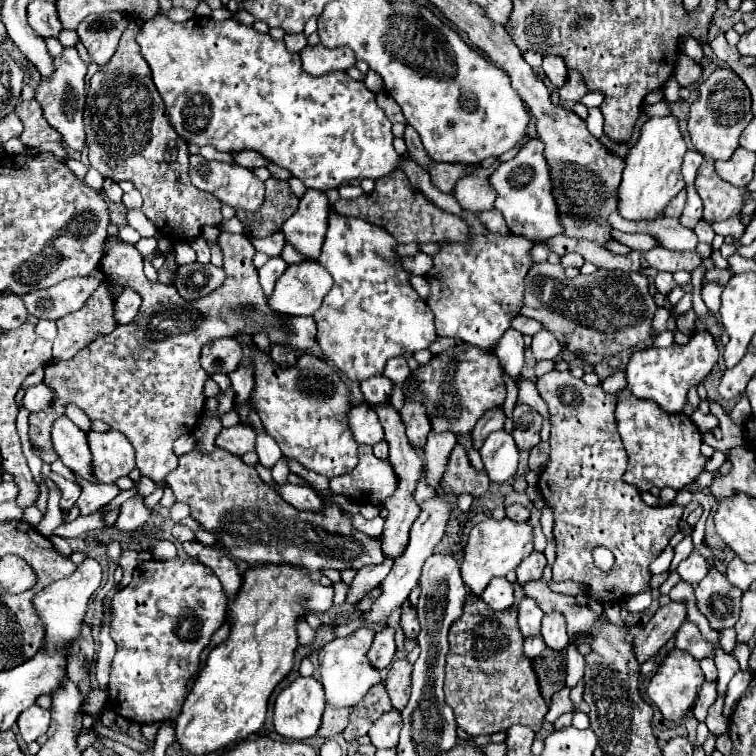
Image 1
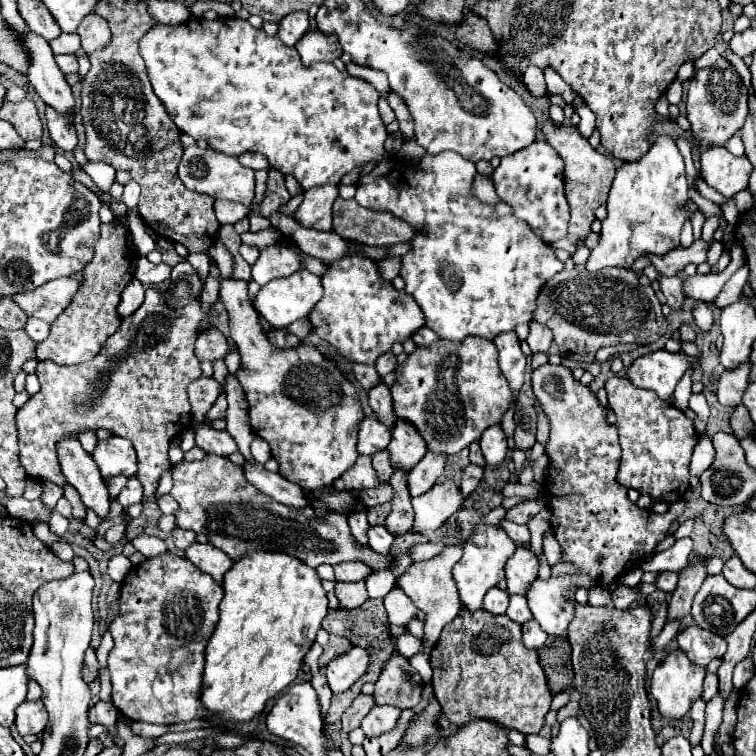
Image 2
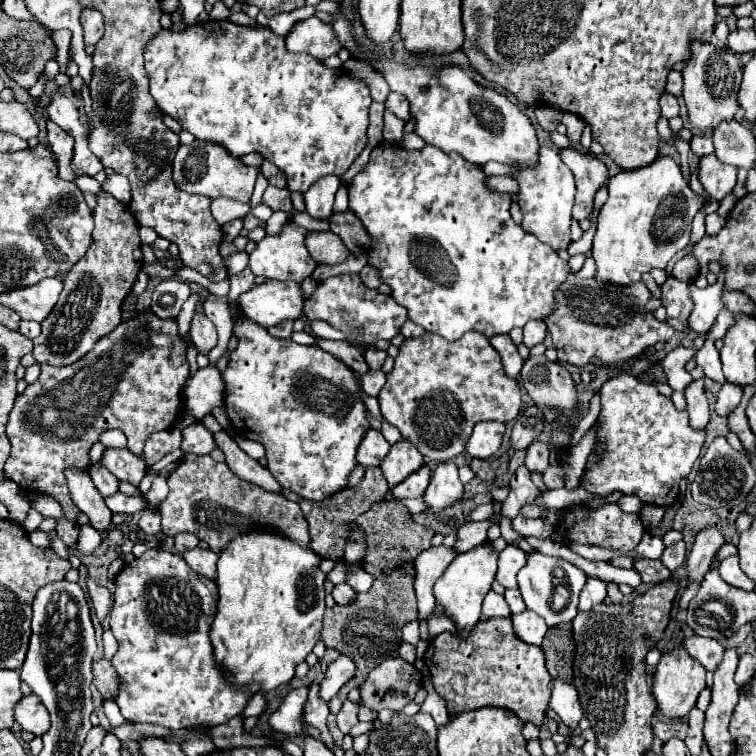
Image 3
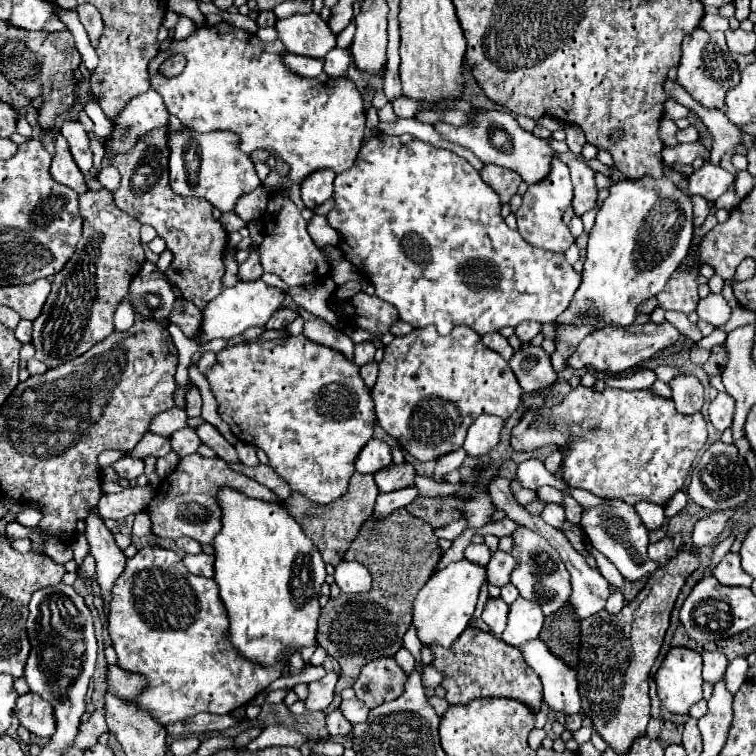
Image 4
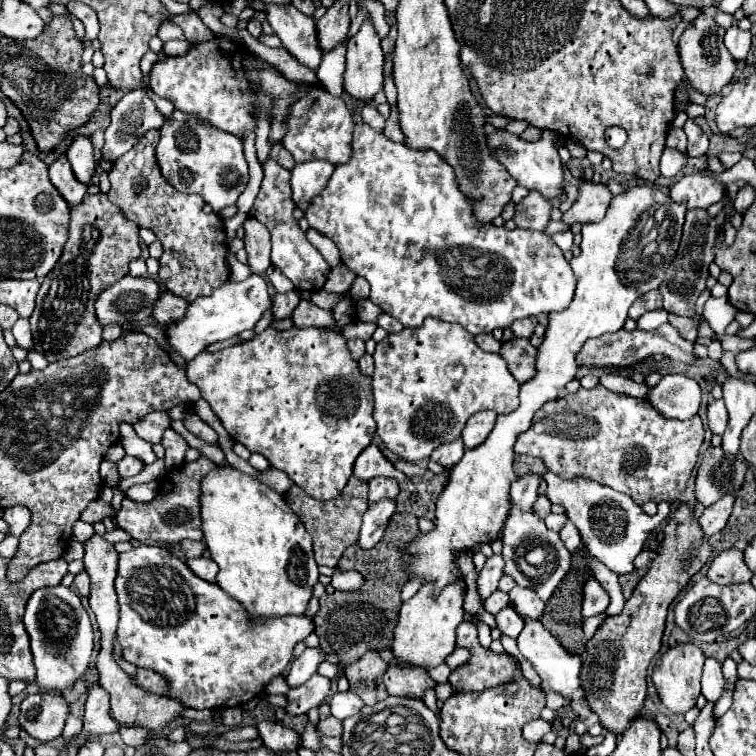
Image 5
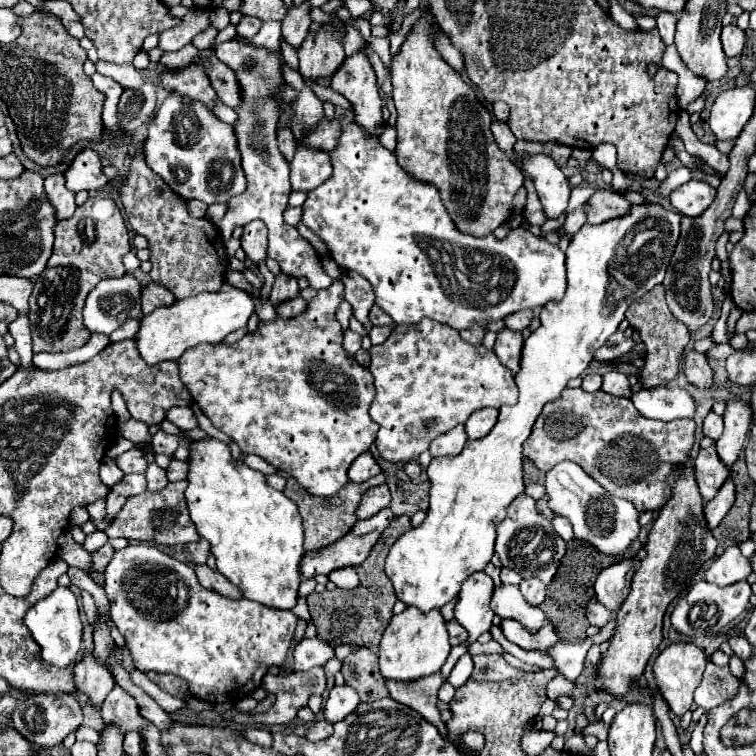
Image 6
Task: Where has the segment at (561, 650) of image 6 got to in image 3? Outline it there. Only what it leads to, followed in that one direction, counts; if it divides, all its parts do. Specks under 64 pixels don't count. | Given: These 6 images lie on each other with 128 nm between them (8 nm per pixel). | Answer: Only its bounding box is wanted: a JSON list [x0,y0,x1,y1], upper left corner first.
[550,680,582,728]

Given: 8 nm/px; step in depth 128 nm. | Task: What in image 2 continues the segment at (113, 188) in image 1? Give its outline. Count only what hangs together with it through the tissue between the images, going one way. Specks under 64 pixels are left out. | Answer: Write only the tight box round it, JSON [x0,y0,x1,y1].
[84,162,116,190]

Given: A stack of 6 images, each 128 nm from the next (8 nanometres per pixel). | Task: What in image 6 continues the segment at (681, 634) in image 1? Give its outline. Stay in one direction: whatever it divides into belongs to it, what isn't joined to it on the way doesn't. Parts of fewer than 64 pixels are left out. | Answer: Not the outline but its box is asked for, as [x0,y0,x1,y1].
[694,662,740,710]

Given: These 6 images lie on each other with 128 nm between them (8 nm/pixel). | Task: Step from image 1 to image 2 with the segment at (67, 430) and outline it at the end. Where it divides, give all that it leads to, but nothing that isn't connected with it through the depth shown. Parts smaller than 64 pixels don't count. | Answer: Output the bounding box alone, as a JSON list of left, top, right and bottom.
[56,436,110,516]

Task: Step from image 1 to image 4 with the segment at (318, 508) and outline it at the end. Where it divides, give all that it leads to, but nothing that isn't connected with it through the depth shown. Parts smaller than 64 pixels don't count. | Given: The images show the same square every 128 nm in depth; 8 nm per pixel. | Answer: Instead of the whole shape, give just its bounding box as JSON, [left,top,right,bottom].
[196,424,242,464]

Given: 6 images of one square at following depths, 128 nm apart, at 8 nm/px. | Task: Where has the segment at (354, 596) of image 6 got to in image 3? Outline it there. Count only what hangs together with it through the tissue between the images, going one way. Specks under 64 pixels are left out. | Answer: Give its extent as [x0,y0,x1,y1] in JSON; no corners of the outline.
[322,498,434,714]

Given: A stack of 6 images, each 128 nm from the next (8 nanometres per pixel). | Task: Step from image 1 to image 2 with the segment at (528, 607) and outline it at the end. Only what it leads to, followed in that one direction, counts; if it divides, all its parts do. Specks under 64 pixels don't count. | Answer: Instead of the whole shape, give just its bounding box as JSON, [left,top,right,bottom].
[506,596,532,624]

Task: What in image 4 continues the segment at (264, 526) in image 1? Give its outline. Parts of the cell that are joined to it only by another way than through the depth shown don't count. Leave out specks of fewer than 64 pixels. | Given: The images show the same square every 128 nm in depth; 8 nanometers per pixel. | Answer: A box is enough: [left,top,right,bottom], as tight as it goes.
[148,454,280,544]

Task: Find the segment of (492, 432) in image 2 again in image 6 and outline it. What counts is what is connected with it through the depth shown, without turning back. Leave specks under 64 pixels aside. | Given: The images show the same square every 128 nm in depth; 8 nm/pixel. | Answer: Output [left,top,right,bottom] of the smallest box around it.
[464,408,498,440]

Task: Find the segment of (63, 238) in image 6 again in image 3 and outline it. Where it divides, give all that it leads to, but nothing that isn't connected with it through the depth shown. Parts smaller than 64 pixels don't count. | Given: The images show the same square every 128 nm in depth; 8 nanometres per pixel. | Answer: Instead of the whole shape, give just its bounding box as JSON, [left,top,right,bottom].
[24,194,150,384]

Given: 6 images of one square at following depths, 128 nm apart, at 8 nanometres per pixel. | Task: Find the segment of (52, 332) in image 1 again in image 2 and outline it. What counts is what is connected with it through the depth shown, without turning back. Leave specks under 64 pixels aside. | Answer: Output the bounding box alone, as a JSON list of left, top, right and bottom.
[24,318,50,342]

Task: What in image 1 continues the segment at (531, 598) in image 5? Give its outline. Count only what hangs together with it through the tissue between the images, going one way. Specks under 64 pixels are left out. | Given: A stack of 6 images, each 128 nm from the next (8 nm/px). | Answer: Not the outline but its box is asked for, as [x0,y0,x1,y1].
[524,636,546,660]

